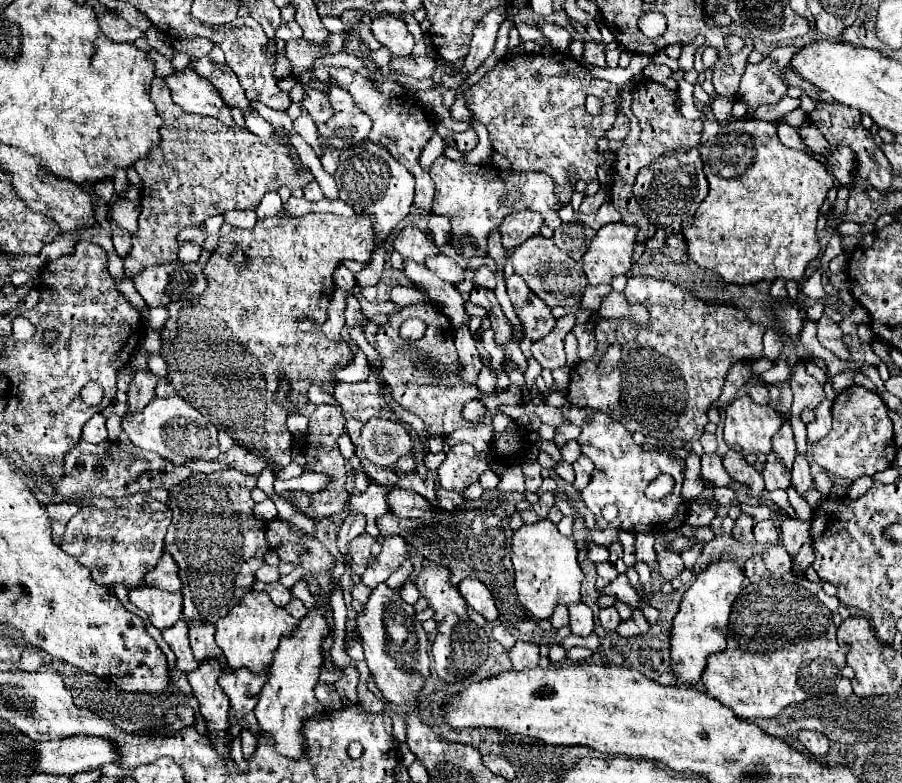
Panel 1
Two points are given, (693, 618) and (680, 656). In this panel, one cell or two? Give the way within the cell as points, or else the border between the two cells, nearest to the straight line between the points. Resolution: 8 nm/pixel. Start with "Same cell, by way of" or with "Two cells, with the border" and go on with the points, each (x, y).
Same cell, by way of (687, 633)

